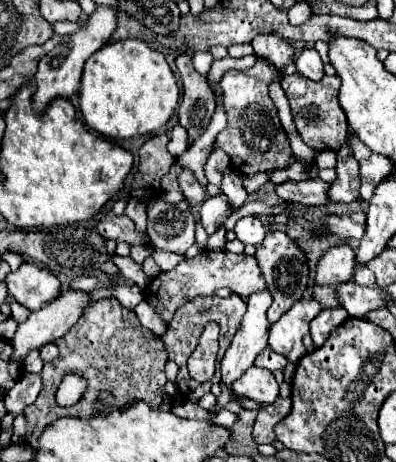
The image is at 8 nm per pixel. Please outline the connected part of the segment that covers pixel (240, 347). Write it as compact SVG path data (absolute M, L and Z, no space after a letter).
M264 289L248 297L248 311L242 317L242 325L232 339L224 359L222 359L222 383L228 387L232 401L248 401L232 391L232 383L254 365L256 357L268 347L268 319L266 311L272 303L270 293Z

